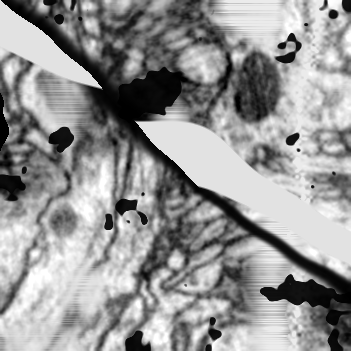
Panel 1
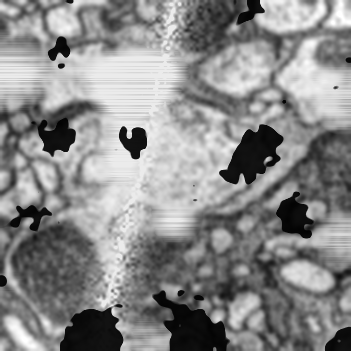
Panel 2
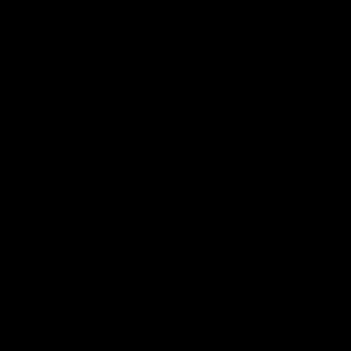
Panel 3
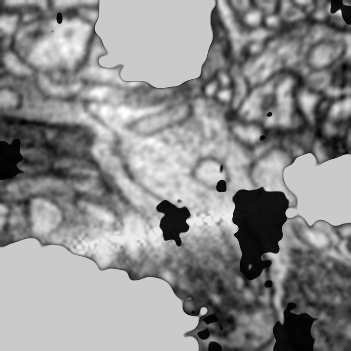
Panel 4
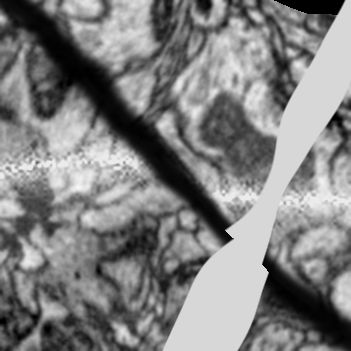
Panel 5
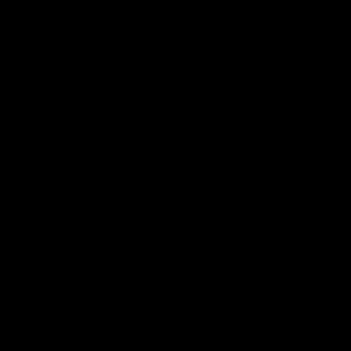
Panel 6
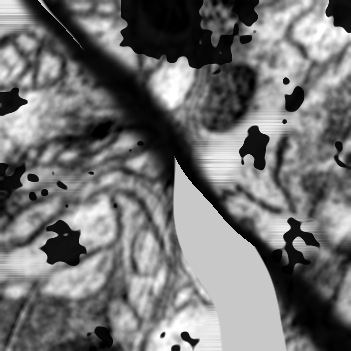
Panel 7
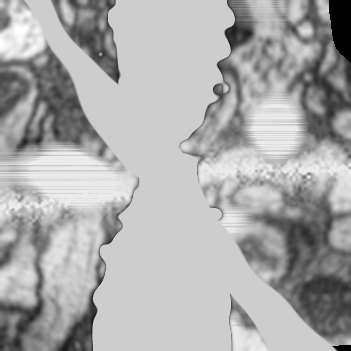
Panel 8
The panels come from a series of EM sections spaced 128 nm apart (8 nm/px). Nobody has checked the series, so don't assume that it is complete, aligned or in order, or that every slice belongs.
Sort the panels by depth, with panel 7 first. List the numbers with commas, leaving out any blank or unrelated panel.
7, 1, 8, 5, 2, 4

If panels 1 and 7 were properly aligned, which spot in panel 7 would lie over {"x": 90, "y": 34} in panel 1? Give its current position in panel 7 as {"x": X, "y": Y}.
{"x": 273, "y": 11}

